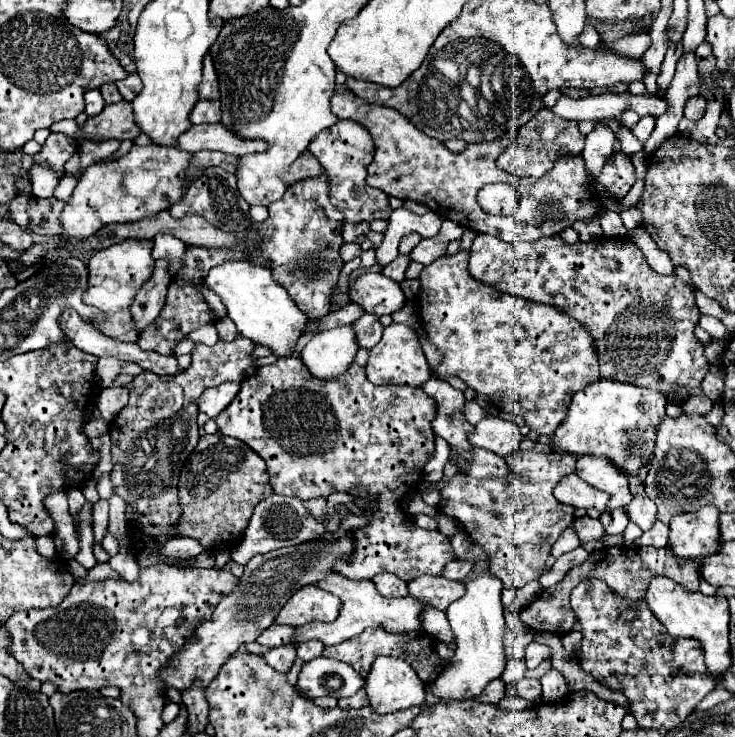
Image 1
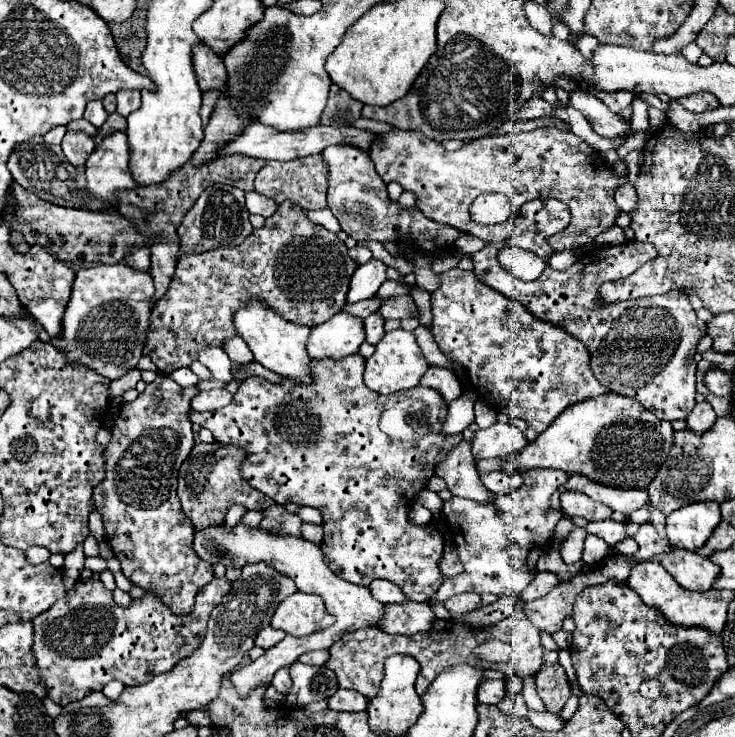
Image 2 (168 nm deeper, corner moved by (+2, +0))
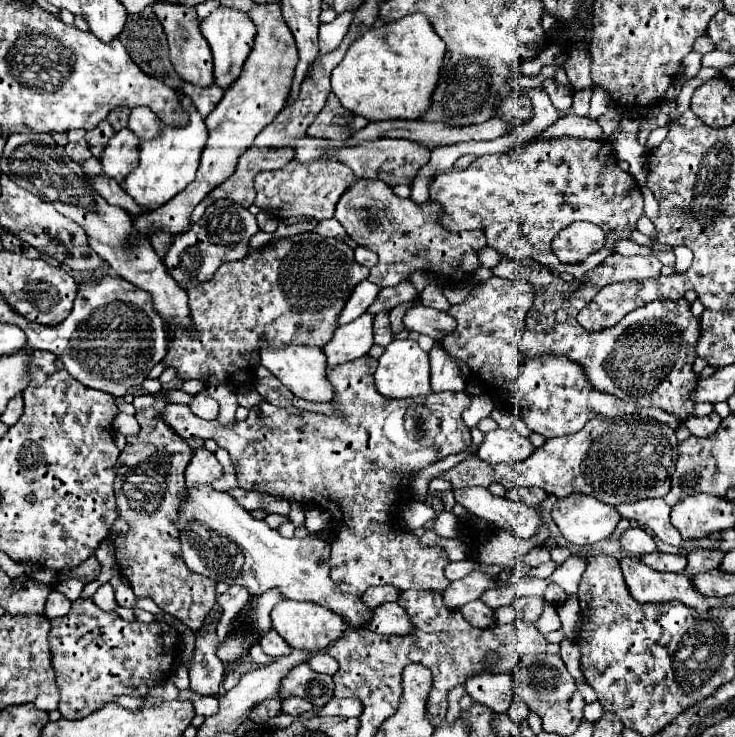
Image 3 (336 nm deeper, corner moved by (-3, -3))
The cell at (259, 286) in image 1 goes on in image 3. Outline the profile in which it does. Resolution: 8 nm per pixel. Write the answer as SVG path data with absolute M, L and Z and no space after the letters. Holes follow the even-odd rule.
M262 343L262 365L284 385L294 397L302 397L314 403L330 403L334 399L334 387L326 377L326 355L318 347L280 347L274 349L268 343Z

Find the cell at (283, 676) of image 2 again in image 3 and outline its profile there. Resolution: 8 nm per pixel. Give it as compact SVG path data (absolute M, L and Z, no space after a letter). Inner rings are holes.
M284 699L284 703L282 703L282 713L286 713L286 715L300 715L300 713L306 713L306 711L312 711L314 709L314 705L312 703L306 703L306 701L302 701L302 699Z

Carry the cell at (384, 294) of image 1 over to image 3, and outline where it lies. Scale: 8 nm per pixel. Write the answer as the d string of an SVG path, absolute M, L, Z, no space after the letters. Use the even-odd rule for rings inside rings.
M416 305L410 307L404 315L404 327L408 331L416 331L416 333L424 333L428 337L432 337L434 341L444 339L446 335L450 335L456 329L456 319L436 311L432 307L424 307L424 305Z

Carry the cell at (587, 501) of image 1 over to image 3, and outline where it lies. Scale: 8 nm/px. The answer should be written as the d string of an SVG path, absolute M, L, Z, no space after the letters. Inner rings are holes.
M570 493L556 499L550 515L562 537L576 547L606 539L620 521L620 513L614 507L598 503L598 499L582 493Z

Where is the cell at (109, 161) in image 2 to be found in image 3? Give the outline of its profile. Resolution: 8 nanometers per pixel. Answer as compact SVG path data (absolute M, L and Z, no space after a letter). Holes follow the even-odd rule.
M122 129L118 131L104 155L102 155L102 171L106 175L110 175L112 179L116 179L118 183L122 183L122 179L136 169L138 165L138 149L140 149L140 139L130 131L130 129Z

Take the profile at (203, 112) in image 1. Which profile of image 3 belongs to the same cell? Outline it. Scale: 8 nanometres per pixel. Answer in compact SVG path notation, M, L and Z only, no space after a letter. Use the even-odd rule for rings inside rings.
M184 83L182 91L190 97L190 101L194 103L194 107L198 109L198 113L202 117L206 117L222 99L224 91L218 85L210 85L210 87L200 87L200 85L192 85L192 83Z

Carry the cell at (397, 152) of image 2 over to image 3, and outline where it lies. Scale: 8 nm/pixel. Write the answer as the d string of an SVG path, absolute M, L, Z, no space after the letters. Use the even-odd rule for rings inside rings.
M552 139L552 141L534 141L530 143L526 149L518 151L518 153L496 153L496 155L484 155L484 157L478 157L468 169L464 171L456 171L456 169L450 169L442 175L438 175L432 183L430 183L430 199L432 201L438 201L444 209L444 215L440 217L440 223L448 229L448 231L470 231L470 229L480 229L484 231L486 239L488 239L488 245L492 249L496 249L500 253L500 257L504 259L512 259L512 261L520 261L520 259L534 259L538 263L542 263L544 267L548 267L552 273L570 273L574 277L582 277L586 271L598 267L608 255L614 253L614 243L620 241L620 239L628 239L630 233L636 229L636 223L638 219L644 215L644 197L642 197L642 191L640 191L640 185L636 183L636 189L634 189L634 177L630 177L626 171L622 171L618 167L618 161L616 161L616 155L614 155L614 147L610 141L600 141L600 139ZM574 221L588 221L588 223L594 223L598 225L604 233L606 233L606 245L604 249L596 251L594 255L590 255L584 263L578 263L578 265L566 265L566 263L560 263L558 257L554 257L552 249L550 249L550 243L552 239L558 235L558 231L562 231L566 225L574 223Z

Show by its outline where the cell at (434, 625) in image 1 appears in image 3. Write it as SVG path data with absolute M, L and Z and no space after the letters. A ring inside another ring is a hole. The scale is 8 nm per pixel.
M384 603L372 611L366 629L384 635L406 635L410 633L410 619L406 619L406 611L402 611L398 603Z

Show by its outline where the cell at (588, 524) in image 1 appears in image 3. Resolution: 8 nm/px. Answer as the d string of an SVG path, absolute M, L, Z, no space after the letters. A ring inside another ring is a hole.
M630 527L628 531L624 531L622 537L620 537L620 543L632 555L646 555L646 553L656 553L658 551L654 539L638 527Z

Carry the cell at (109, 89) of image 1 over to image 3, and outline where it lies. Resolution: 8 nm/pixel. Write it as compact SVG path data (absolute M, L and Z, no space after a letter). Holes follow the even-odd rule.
M118 107L114 109L110 115L108 115L108 121L112 125L114 131L122 131L128 127L128 115L130 115L130 109L128 107Z

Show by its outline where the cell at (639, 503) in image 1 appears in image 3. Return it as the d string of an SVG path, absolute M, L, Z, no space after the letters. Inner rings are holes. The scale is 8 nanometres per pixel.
M654 553L654 555L642 555L642 561L652 567L654 571L666 571L666 573L682 573L686 567L686 559L670 553Z

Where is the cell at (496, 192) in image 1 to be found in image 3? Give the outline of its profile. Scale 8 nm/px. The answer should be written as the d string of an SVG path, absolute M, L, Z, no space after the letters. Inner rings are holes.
M358 179L358 183L338 201L334 217L358 245L370 247L378 253L380 263L370 269L368 277L374 285L398 285L414 271L430 273L444 285L456 285L480 267L478 253L486 247L486 237L482 231L450 233L440 225L440 215L442 207L434 201L416 205L412 199L396 197L386 183Z

